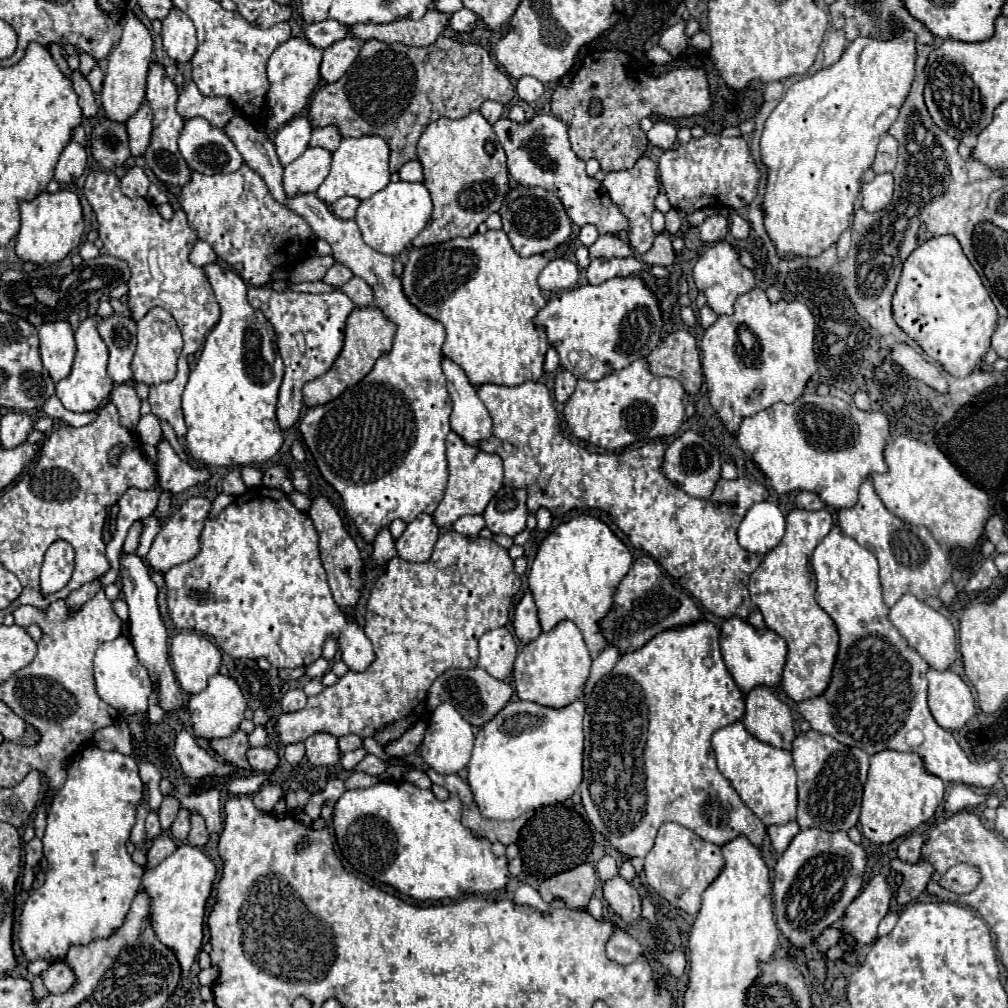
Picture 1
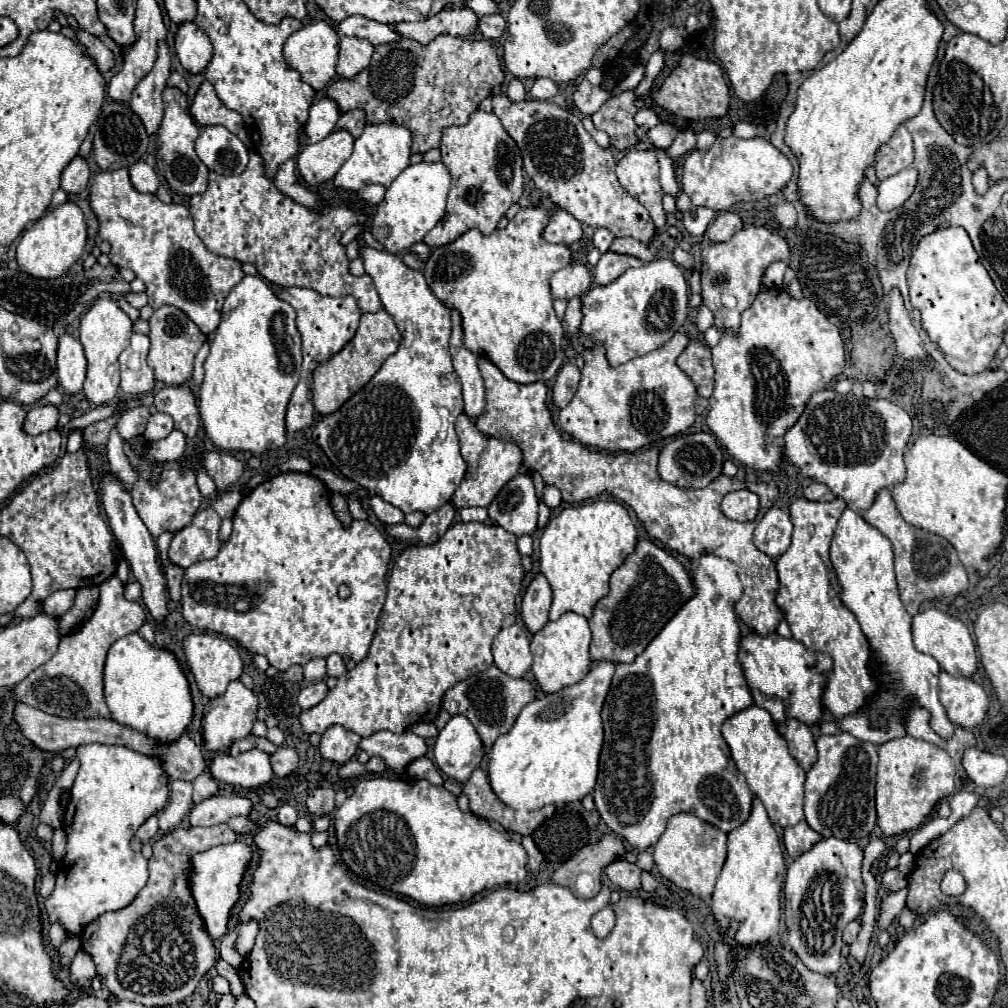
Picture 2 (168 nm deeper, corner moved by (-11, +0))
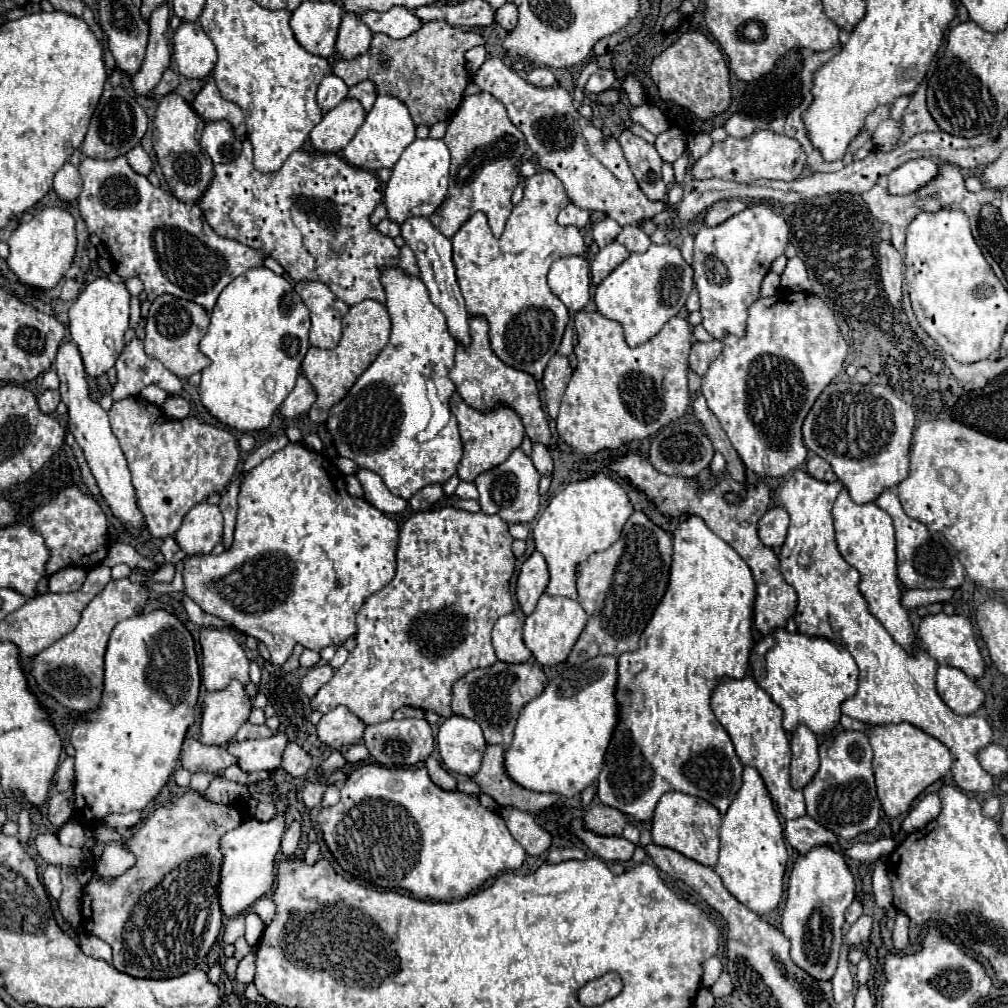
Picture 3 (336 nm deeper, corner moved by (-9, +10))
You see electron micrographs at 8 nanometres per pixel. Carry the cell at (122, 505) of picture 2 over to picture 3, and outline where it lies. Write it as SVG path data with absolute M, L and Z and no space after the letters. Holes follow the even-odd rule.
M63 342L59 346L55 368L57 368L61 386L59 386L59 390L45 390L39 398L39 408L41 408L41 412L51 414L63 398L63 404L69 410L69 428L71 428L77 444L85 452L87 464L91 468L99 488L101 488L101 494L103 494L107 506L111 508L111 512L117 518L123 520L123 524L127 526L127 530L131 534L137 534L143 528L143 514L137 510L135 490L133 490L133 484L131 484L131 474L129 474L125 456L121 452L121 446L119 446L115 434L111 432L107 412L101 408L101 404L91 400L91 396L89 396L89 384L87 384L87 374L83 370L83 360L81 360L81 354L79 354L79 350L73 342Z

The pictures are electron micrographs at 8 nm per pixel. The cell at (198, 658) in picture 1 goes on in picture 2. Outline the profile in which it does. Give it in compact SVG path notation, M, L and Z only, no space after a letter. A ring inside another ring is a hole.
M189 634L183 640L183 652L187 658L187 666L197 682L197 688L203 696L215 698L227 690L227 684L237 680L243 672L243 662L239 652L221 636L215 634Z

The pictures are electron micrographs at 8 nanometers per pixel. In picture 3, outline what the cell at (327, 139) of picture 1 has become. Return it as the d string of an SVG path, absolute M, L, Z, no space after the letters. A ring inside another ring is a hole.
M363 80L359 84L355 84L353 88L349 88L349 98L357 98L365 112L369 112L375 104L375 98L377 98L377 90L375 90L375 84L371 80Z

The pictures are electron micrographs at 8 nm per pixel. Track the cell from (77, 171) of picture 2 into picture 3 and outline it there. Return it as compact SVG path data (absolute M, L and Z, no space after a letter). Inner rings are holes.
M65 162L63 168L55 174L53 190L59 196L59 200L63 200L63 202L77 200L79 192L81 192L81 176L79 176L77 166Z

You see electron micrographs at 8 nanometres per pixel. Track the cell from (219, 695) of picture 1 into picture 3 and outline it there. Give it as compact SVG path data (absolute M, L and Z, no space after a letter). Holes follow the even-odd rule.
M233 680L225 690L207 692L203 700L203 716L201 716L201 738L199 738L201 744L225 746L237 734L239 726L247 722L249 712L251 712L251 698L237 680Z

